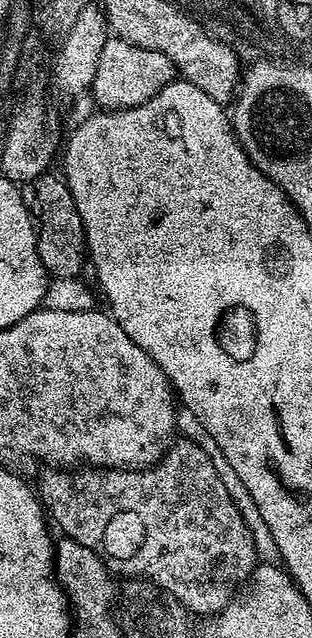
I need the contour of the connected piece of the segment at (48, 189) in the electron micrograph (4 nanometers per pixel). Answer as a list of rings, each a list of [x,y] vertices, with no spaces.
[[[48,170],[43,175],[33,178],[31,181],[22,185],[21,191],[23,199],[29,202],[31,214],[34,223],[37,225],[35,233],[35,245],[37,246],[37,254],[41,258],[44,268],[52,277],[78,277],[80,275],[83,264],[85,268],[85,257],[87,256],[87,236],[83,232],[83,223],[81,222],[81,214],[77,214],[77,206],[71,197],[71,191],[67,185],[67,181],[62,175],[56,174],[54,171]]]

